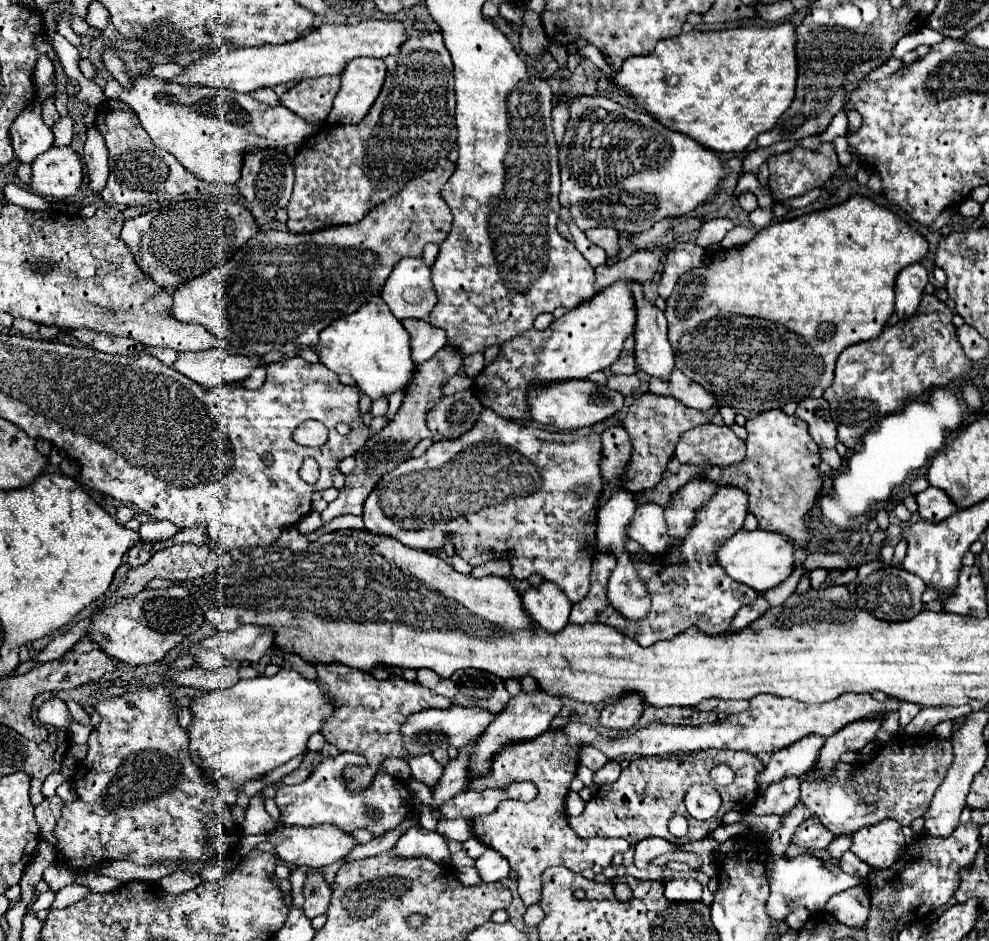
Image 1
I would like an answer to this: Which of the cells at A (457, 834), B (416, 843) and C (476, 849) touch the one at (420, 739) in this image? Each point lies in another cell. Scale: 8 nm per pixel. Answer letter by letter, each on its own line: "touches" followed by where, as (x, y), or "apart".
A: apart
B: apart
C: apart

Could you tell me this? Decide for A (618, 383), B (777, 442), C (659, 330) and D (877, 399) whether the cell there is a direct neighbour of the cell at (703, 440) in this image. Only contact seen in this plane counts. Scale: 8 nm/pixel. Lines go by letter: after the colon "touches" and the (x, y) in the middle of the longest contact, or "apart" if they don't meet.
A: apart
B: touches (720, 467)
C: apart
D: apart

